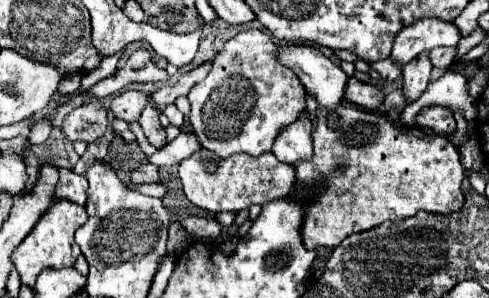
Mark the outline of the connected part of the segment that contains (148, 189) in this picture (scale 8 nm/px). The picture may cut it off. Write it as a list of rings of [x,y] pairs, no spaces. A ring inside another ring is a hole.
[[[131,182],[128,185],[128,188],[131,190],[139,191],[144,195],[157,198],[163,198],[167,192],[167,188],[159,183],[139,185]]]

